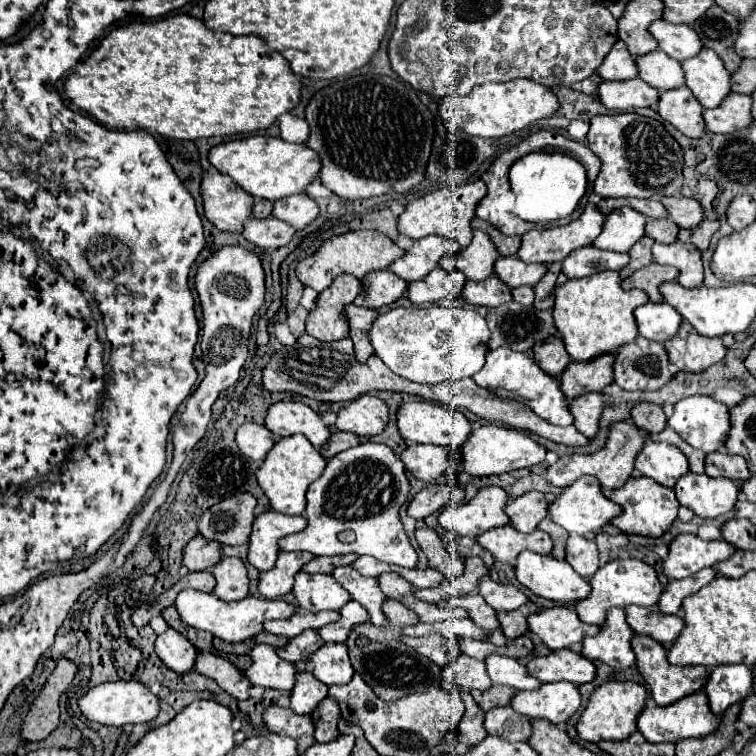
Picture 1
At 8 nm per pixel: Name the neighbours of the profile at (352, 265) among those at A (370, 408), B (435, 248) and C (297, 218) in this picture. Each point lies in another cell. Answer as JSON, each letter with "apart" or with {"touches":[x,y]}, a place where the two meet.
{"A":"apart","B":{"touches":[396,260]},"C":"apart"}

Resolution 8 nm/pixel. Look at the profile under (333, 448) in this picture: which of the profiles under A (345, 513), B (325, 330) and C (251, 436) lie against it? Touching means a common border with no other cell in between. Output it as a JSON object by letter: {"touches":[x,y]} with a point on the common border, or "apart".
{"A":{"touches":[344,450]},"B":"apart","C":"apart"}

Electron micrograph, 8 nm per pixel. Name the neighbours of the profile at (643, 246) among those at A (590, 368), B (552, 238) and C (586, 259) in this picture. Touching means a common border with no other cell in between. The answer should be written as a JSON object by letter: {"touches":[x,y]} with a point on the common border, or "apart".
{"A":"apart","B":"apart","C":{"touches":[628,263]}}

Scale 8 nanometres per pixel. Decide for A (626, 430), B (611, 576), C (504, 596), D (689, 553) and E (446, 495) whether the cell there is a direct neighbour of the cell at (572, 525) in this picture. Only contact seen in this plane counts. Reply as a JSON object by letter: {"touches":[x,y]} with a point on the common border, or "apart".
{"A":{"touches":[583,476]},"B":"apart","C":"apart","D":"apart","E":"apart"}

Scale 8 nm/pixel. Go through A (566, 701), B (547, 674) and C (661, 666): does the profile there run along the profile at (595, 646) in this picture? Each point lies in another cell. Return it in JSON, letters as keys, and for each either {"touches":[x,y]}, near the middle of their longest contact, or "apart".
{"A":"apart","B":{"touches":[587,657]},"C":{"touches":[633,650]}}

